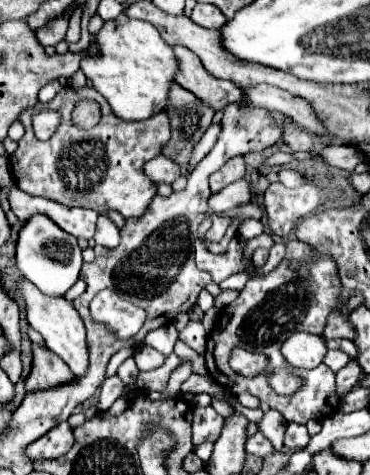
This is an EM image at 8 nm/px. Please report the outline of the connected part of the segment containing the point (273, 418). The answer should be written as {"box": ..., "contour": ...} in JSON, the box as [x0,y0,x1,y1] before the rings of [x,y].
{"box":[258,411,286,449],"contour":[[[268,411],[264,413],[264,419],[258,423],[258,429],[272,441],[274,449],[282,449],[282,441],[284,441],[284,431],[286,431],[286,421],[280,417],[278,411]]]}

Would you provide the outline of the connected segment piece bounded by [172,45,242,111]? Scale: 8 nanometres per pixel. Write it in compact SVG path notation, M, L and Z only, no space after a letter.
M180 45L172 49L174 49L174 55L178 57L178 73L174 77L178 85L196 93L196 97L206 101L216 111L220 111L228 103L242 101L242 91L232 81L222 81L212 77L204 69L202 61L190 49L184 49Z

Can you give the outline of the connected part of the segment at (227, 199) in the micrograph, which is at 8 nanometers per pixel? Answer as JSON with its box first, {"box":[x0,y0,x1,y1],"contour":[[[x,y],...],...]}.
{"box":[208,181,252,213],"contour":[[[240,181],[240,183],[232,183],[226,189],[214,193],[208,199],[208,207],[212,213],[224,213],[230,209],[238,209],[244,203],[248,203],[252,199],[252,191],[248,187],[248,181]]]}

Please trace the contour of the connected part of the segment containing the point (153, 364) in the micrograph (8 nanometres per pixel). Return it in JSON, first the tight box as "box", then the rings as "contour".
{"box":[134,345,166,371],"contour":[[[140,345],[134,353],[134,359],[136,359],[136,365],[140,371],[152,371],[166,361],[166,357],[162,353],[158,353],[154,347],[148,347],[148,345]]]}

